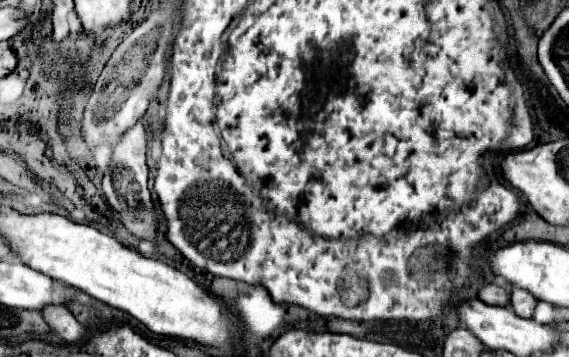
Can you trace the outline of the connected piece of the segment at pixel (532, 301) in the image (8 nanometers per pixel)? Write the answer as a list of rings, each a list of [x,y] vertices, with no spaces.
[[[512,289],[512,309],[516,311],[516,315],[520,317],[532,317],[534,309],[538,305],[538,299],[526,291],[526,289]]]

